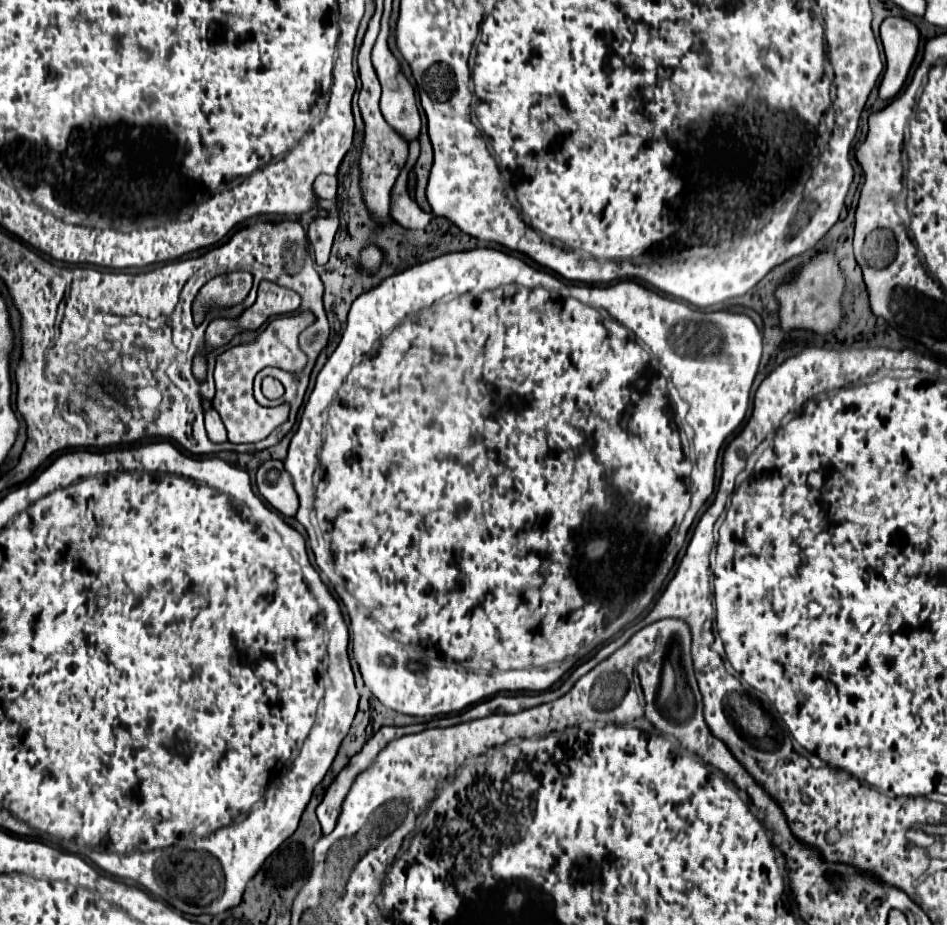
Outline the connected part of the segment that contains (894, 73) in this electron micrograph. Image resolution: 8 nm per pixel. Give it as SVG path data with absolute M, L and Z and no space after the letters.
M887 17L881 23L881 43L887 57L887 69L879 85L879 99L893 99L911 69L919 47L919 29L903 17Z

